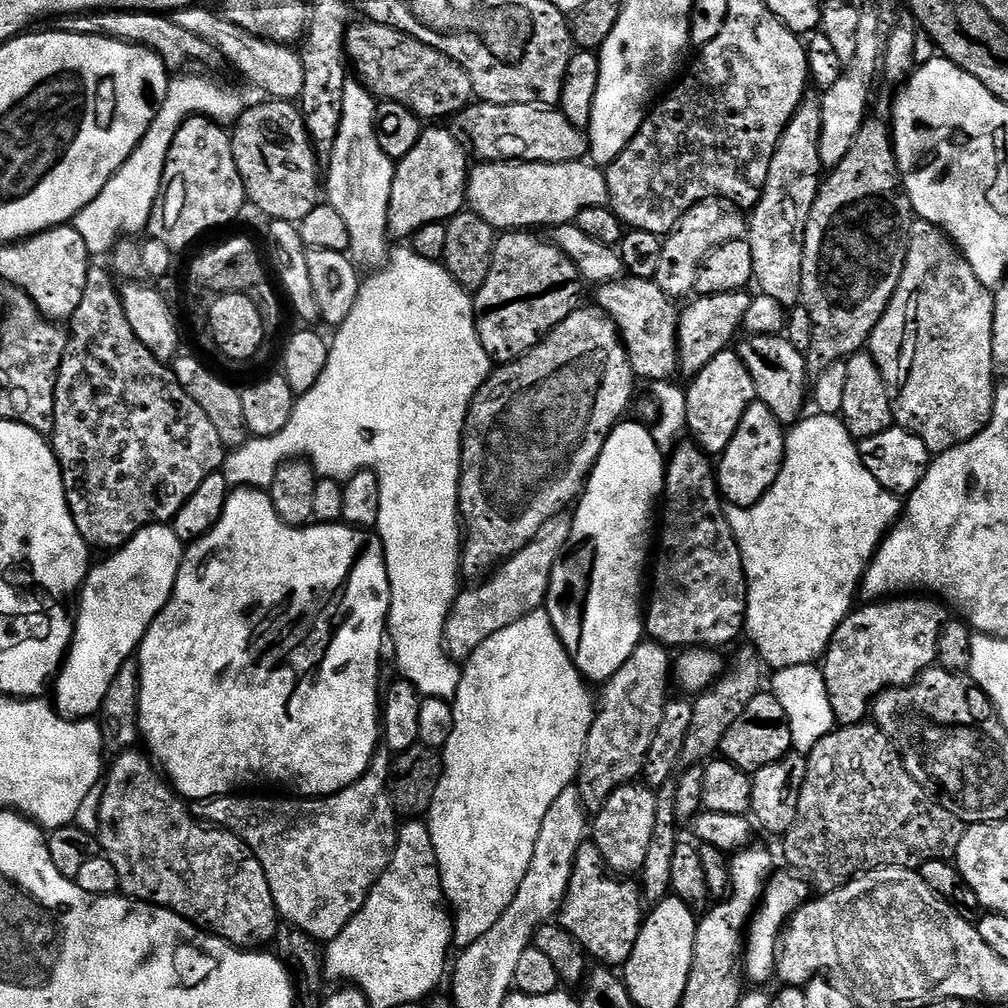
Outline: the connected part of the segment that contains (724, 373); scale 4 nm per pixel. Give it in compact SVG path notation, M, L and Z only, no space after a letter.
M723 351L712 362L691 377L688 397L683 397L688 419L687 431L691 439L709 454L719 454L730 446L730 438L734 438L734 430L738 430L738 422L742 422L742 414L750 405L757 403L754 390L754 378L750 370L742 362L739 351Z

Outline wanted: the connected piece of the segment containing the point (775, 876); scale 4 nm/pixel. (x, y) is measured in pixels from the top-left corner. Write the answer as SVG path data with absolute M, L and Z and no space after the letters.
M791 870L773 871L764 886L764 895L761 896L759 905L748 921L748 930L744 942L744 959L742 972L745 977L753 980L753 985L764 986L768 979L776 976L776 961L780 958L782 937L786 925L798 909L807 904L810 899L810 888L797 873Z

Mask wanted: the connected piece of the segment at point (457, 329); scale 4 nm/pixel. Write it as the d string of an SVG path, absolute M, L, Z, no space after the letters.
M396 246L391 249L390 262L383 268L373 271L372 276L360 285L360 293L354 302L354 310L335 329L336 337L331 337L328 349L328 361L326 370L322 370L322 378L314 382L309 392L303 393L297 399L290 422L278 430L273 436L257 436L249 438L241 448L231 449L225 455L222 469L226 482L232 488L259 488L271 489L272 483L280 465L285 460L293 458L306 458L308 463L316 469L317 473L326 480L343 481L344 456L368 456L367 467L375 472L380 483L380 509L378 510L378 522L375 531L380 537L384 547L384 561L388 567L390 578L390 610L388 611L388 631L390 644L396 647L396 668L403 679L410 681L420 691L421 697L438 698L449 702L455 701L460 685L461 665L448 655L448 649L444 642L444 631L448 626L448 618L452 608L456 605L456 598L461 591L462 583L462 521L460 519L460 452L464 448L464 423L468 417L468 411L472 400L478 394L480 387L486 383L494 371L494 361L486 354L482 342L478 338L476 329L476 310L473 297L469 289L463 288L444 267L443 263L424 258L411 246Z

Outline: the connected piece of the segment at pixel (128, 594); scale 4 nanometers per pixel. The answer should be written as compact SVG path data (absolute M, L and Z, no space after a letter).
M152 524L134 534L123 548L115 549L109 556L112 556L109 560L104 560L101 564L93 563L89 567L84 587L78 593L78 615L74 620L74 635L67 657L54 680L54 704L61 716L92 718L104 707L106 690L110 690L114 674L118 674L118 670L122 670L122 666L137 655L144 635L148 633L148 627L155 622L156 615L166 606L174 590L182 559L182 545L168 524Z

